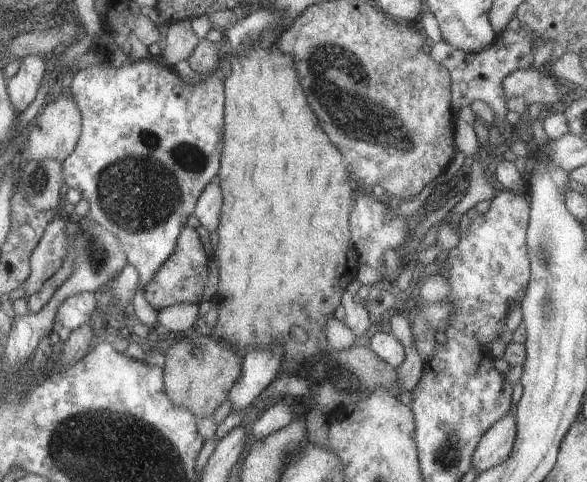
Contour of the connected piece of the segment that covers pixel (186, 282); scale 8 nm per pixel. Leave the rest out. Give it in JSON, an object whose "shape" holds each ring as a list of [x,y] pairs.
{"shape":[[[184,226],[176,238],[176,243],[170,257],[161,263],[143,289],[145,301],[153,307],[155,312],[174,304],[199,304],[202,292],[208,279],[207,263],[209,257],[205,255],[203,245],[194,229]]]}

